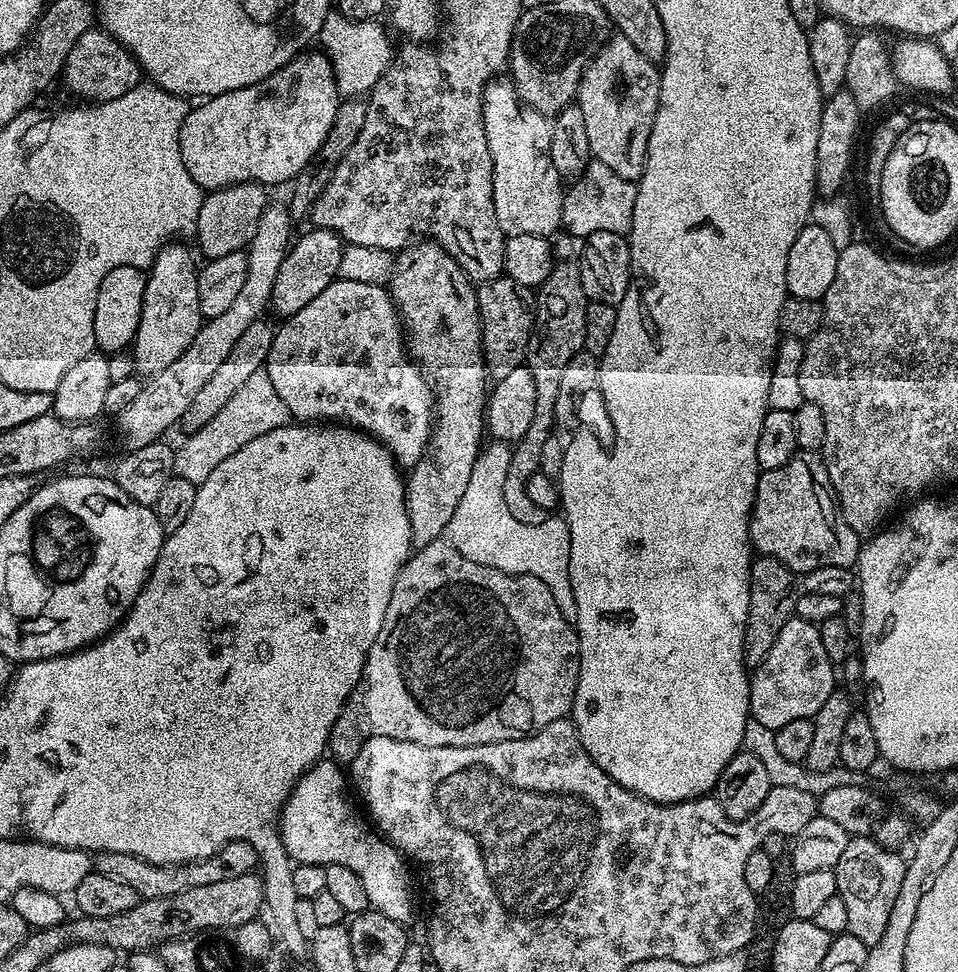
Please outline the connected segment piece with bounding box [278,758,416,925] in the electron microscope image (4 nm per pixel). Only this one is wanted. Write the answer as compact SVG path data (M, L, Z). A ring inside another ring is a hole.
M321 758L312 767L306 769L299 780L292 785L292 793L285 800L278 817L279 843L284 845L285 853L289 857L293 856L296 864L350 866L350 870L354 870L354 874L362 878L362 886L366 886L369 905L375 911L386 914L386 918L394 918L400 924L407 925L408 919L416 912L416 896L408 885L409 861L393 846L391 840L382 838L379 831L368 832L367 826L364 825L365 817L362 812L360 817L359 810L352 805L352 800L344 789L345 769L343 772L339 767L343 768L335 759Z

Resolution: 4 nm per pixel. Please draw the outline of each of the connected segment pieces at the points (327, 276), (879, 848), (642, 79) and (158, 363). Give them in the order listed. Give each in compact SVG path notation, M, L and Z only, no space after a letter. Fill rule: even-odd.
M313 227L300 241L293 243L284 255L284 261L280 264L278 274L274 278L272 290L271 311L276 311L280 318L287 318L298 314L306 302L314 302L326 286L330 286L333 280L340 274L342 254L346 247L343 240L332 231L331 228Z
M867 834L853 836L848 841L846 851L835 866L836 873L836 895L842 898L846 905L846 922L848 923L847 933L858 938L866 945L873 945L879 942L882 934L886 934L886 922L890 922L890 910L894 910L894 898L898 898L898 890L902 890L902 878L904 877L905 857L899 856L899 851L880 843L879 839L872 840Z
M616 34L613 37L609 44L608 41L601 43L588 69L584 71L578 93L578 107L586 118L586 138L590 138L590 150L595 163L604 164L614 174L636 182L644 172L650 134L656 121L656 112L660 109L661 69L624 36Z
M169 242L156 255L152 267L147 269L144 281L144 297L142 298L142 318L138 322L136 339L130 345L130 355L135 371L141 377L150 378L158 374L158 370L166 370L170 362L175 362L194 342L194 334L198 334L202 323L200 307L198 306L198 282L196 281L197 265L192 265L192 256L183 248L183 243Z

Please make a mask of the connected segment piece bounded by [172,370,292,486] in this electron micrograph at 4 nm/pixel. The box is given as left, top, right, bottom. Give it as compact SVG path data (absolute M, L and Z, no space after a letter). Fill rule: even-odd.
M267 371L250 374L242 390L238 390L238 394L234 394L234 398L230 398L230 402L226 402L226 406L222 406L222 410L218 410L218 414L214 414L206 426L202 426L202 430L187 433L173 454L173 473L199 486L210 478L214 466L226 462L230 454L238 454L246 442L254 442L254 438L262 438L262 434L270 430L285 428L291 420L290 410L286 402L278 398Z

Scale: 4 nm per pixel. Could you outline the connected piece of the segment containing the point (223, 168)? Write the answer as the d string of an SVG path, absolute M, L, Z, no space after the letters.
M305 50L270 74L262 82L238 90L209 96L186 114L180 131L182 162L190 170L190 178L205 190L225 188L231 184L255 182L265 186L292 182L315 152L326 141L330 126L341 104L336 89L334 70L323 51Z

